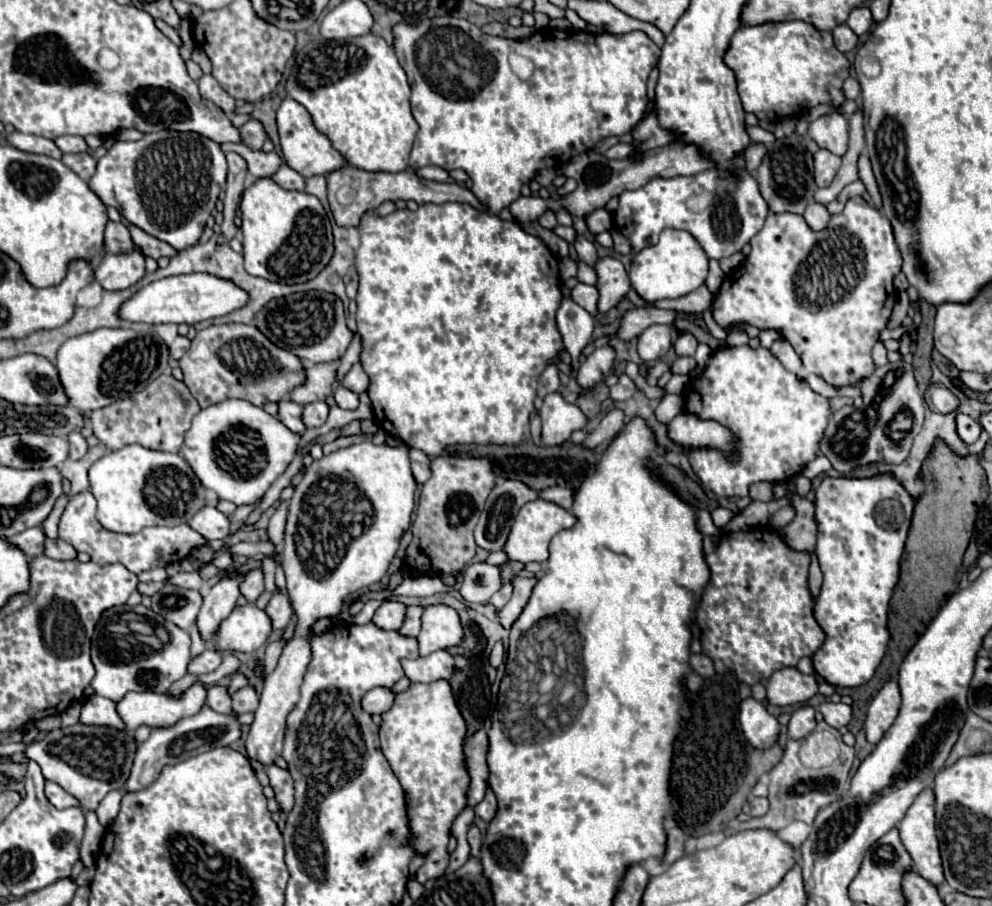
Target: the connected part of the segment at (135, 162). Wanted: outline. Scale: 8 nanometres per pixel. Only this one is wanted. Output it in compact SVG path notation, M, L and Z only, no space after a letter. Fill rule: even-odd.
M158 130L152 134L144 134L144 138L136 142L114 142L112 148L98 160L94 176L88 180L88 186L98 194L98 198L106 206L114 206L120 214L134 226L142 228L150 236L168 242L176 250L184 250L188 246L198 244L198 238L204 232L206 220L216 206L218 194L226 184L226 158L216 142L192 132L176 132L176 130Z

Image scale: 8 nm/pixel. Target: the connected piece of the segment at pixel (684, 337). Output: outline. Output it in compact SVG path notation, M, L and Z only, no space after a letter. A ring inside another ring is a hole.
M684 332L684 334L678 336L678 340L676 340L676 344L674 344L674 350L676 350L678 356L694 356L696 346L698 346L696 338L694 338L692 334Z

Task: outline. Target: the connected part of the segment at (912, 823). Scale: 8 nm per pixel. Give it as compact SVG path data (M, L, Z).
M922 790L918 798L912 802L908 808L906 816L898 822L900 838L902 844L906 846L908 854L914 860L914 870L934 886L944 884L944 870L942 870L942 858L938 850L938 838L936 838L936 824L934 824L934 792L932 790Z

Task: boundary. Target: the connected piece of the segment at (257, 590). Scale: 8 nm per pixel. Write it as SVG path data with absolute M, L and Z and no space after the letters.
M262 566L248 572L246 580L240 584L240 590L242 590L242 594L246 596L246 600L250 604L256 602L256 598L264 592L264 572L262 572Z

